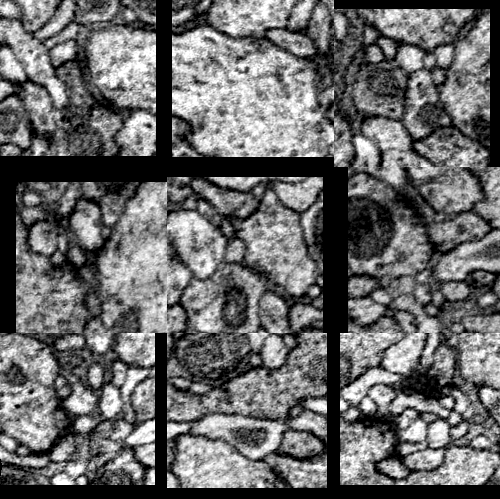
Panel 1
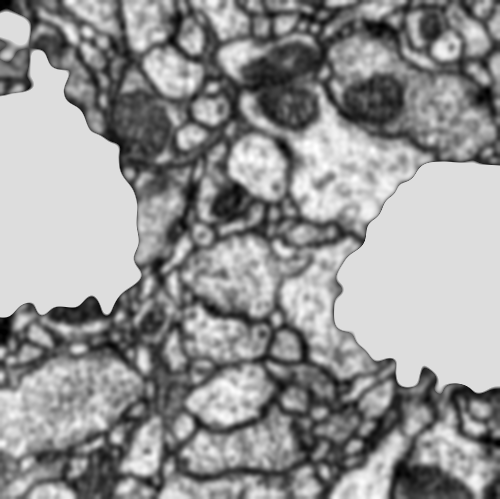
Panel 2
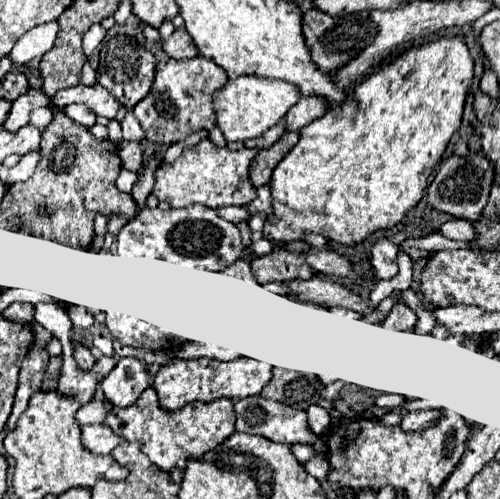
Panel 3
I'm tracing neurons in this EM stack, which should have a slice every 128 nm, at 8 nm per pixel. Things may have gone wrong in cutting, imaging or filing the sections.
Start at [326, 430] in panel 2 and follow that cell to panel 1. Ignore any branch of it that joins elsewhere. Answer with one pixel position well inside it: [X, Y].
[379, 88]

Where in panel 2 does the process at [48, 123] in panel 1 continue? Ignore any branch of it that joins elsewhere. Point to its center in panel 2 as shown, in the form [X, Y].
[447, 112]

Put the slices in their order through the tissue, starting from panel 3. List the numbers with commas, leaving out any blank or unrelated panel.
3, 1, 2

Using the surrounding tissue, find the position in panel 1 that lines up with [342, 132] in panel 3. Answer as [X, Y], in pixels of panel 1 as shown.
[185, 122]

